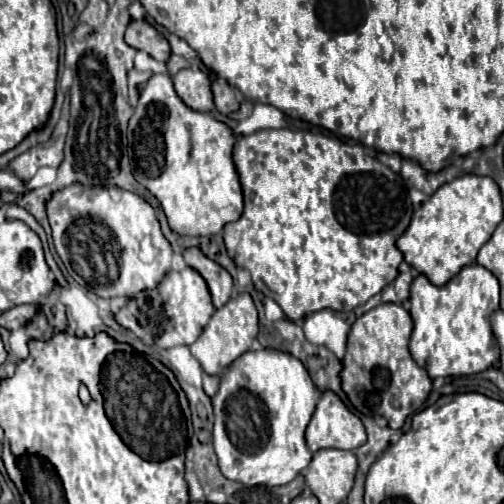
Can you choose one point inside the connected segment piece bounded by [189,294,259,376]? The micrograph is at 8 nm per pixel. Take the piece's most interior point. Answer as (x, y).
(233, 327)

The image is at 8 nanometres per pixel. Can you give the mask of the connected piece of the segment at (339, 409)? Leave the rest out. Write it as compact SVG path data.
M323 390L317 410L305 430L305 440L311 452L321 448L359 448L365 440L363 422L343 404L333 390Z

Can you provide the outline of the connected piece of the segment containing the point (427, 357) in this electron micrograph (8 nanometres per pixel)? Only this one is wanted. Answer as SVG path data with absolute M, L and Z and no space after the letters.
M479 264L465 266L451 282L445 286L435 286L427 276L419 274L411 284L411 318L413 318L413 334L409 342L409 352L413 360L429 372L431 378L437 376L467 376L477 374L493 366L499 358L499 346L491 332L491 314L499 308L499 282L497 278Z

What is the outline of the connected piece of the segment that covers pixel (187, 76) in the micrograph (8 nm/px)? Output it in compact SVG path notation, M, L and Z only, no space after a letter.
M185 68L173 76L175 90L179 98L193 110L209 112L215 108L211 78L199 68Z

